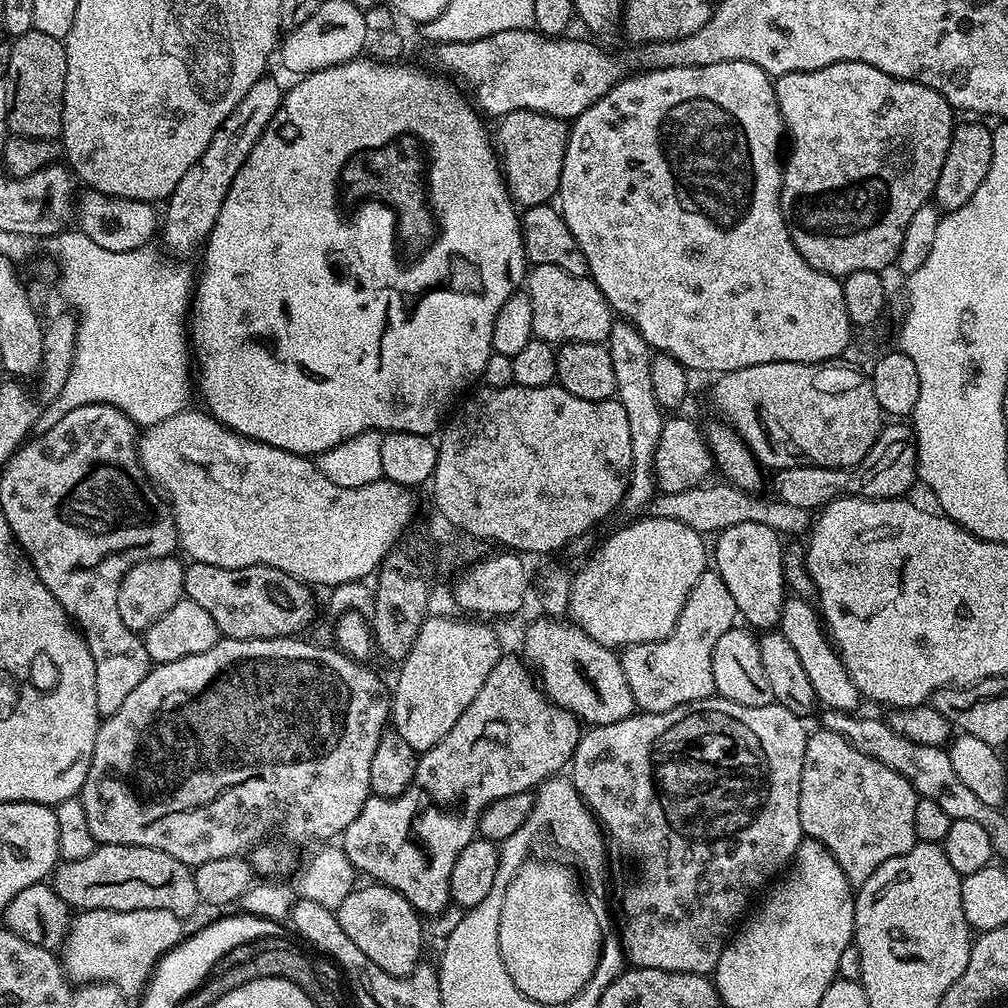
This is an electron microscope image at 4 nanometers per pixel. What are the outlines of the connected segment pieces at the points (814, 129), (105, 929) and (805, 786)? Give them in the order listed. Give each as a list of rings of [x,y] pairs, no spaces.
[[[834,62],[830,66],[822,66],[813,72],[791,72],[775,77],[776,101],[780,107],[780,118],[784,121],[787,135],[792,135],[792,153],[787,153],[786,163],[782,168],[782,183],[780,185],[780,209],[784,215],[784,221],[788,227],[790,238],[814,266],[814,270],[824,272],[828,276],[843,278],[854,274],[858,270],[870,270],[871,272],[883,273],[887,264],[890,266],[897,263],[899,248],[906,234],[906,228],[910,220],[918,210],[921,210],[936,195],[938,186],[938,174],[942,174],[942,162],[946,162],[946,150],[950,150],[952,141],[952,129],[954,127],[954,109],[951,104],[938,94],[930,86],[922,86],[913,80],[899,80],[897,76],[886,74],[874,66],[866,66],[866,62]]]
[[[83,910],[71,917],[62,945],[62,965],[69,981],[77,985],[100,981],[113,984],[128,998],[144,992],[160,959],[185,935],[181,917],[170,910]]]
[[[827,730],[813,731],[806,742],[798,818],[809,840],[822,842],[842,866],[849,884],[859,886],[890,858],[906,854],[918,842],[914,830],[917,794],[912,783],[882,762],[862,754],[846,738]]]

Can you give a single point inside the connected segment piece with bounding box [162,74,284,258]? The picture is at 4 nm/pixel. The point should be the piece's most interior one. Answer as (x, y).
(202, 189)

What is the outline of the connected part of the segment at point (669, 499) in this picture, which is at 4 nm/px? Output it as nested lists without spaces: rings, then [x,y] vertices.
[[[726,482],[720,484],[703,484],[690,490],[680,492],[659,493],[648,503],[647,515],[658,518],[670,518],[671,521],[682,522],[695,532],[711,534],[721,532],[731,525],[741,522],[758,522],[770,526],[781,534],[807,535],[811,531],[812,514],[804,507],[782,503],[775,498],[764,500],[753,493],[747,493]]]

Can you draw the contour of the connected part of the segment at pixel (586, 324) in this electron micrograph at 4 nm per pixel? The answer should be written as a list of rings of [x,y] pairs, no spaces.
[[[535,265],[527,273],[526,291],[534,309],[532,335],[553,346],[590,342],[604,344],[614,323],[612,307],[606,302],[602,290],[588,276],[566,274],[559,266]]]

